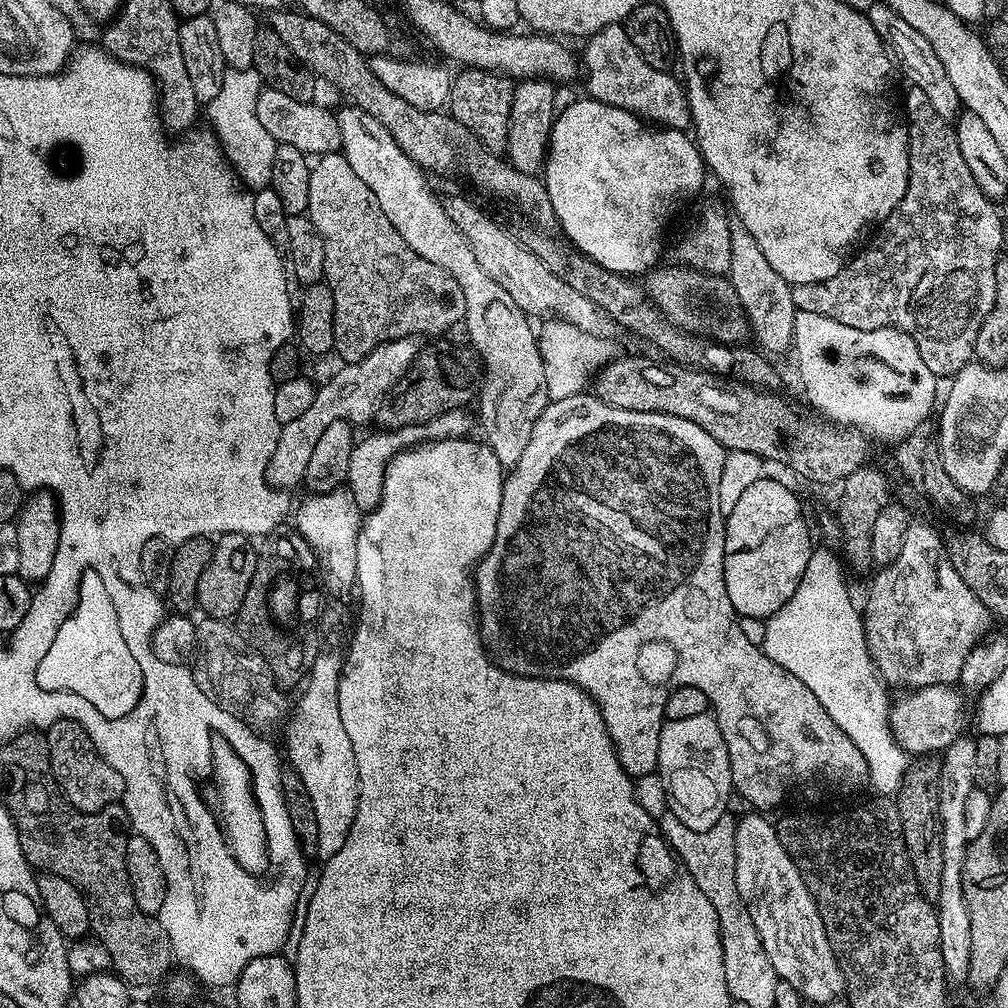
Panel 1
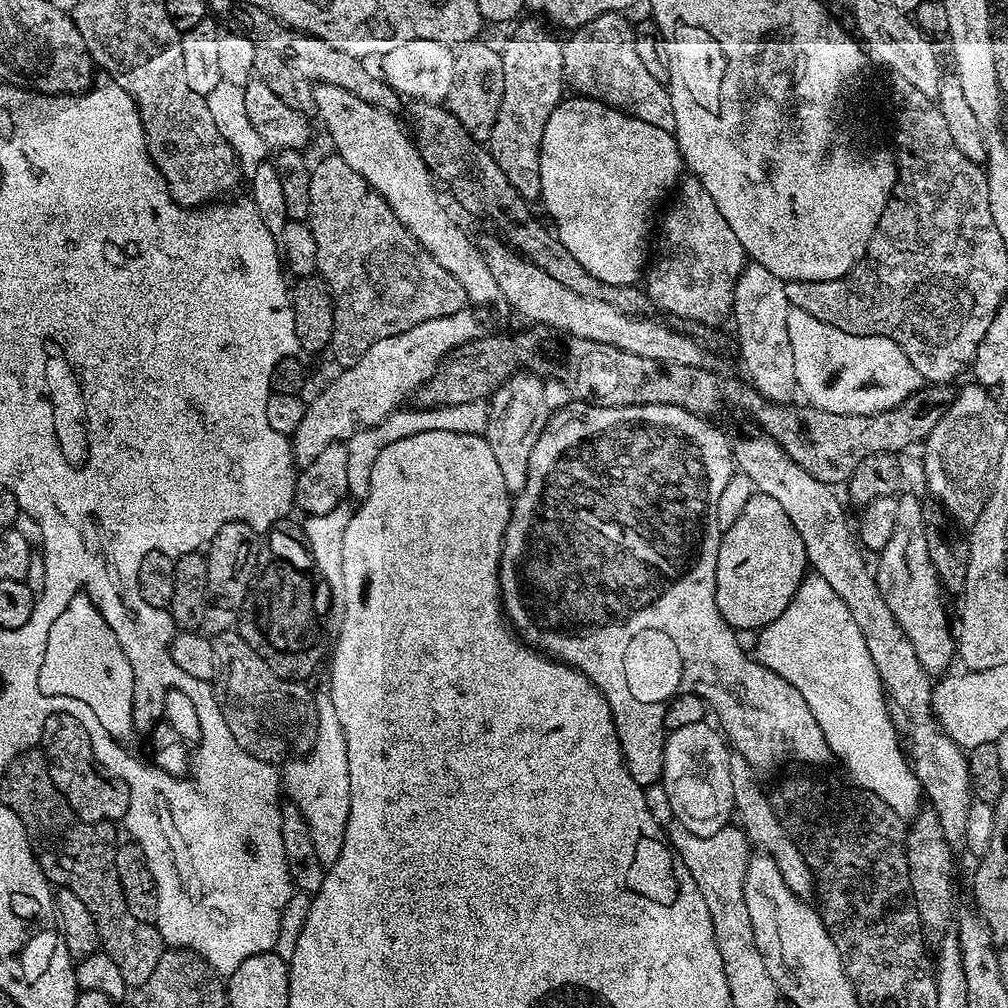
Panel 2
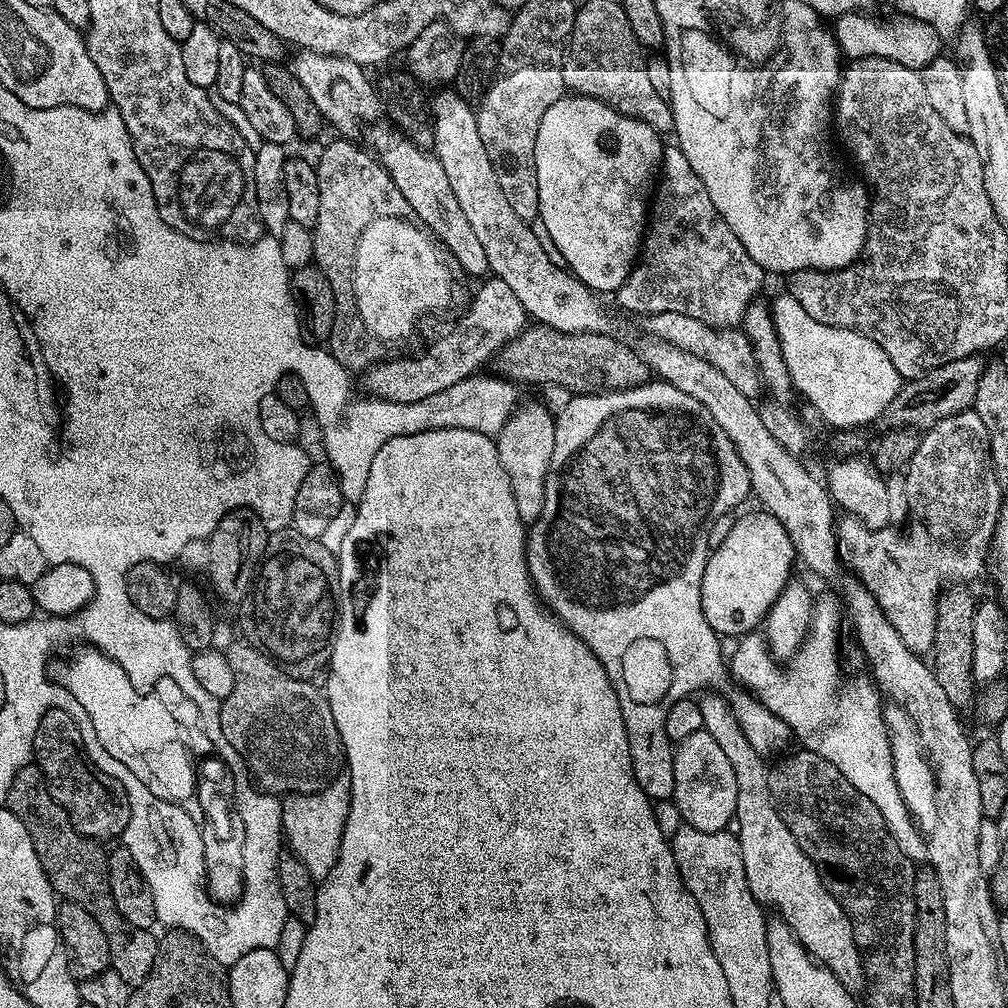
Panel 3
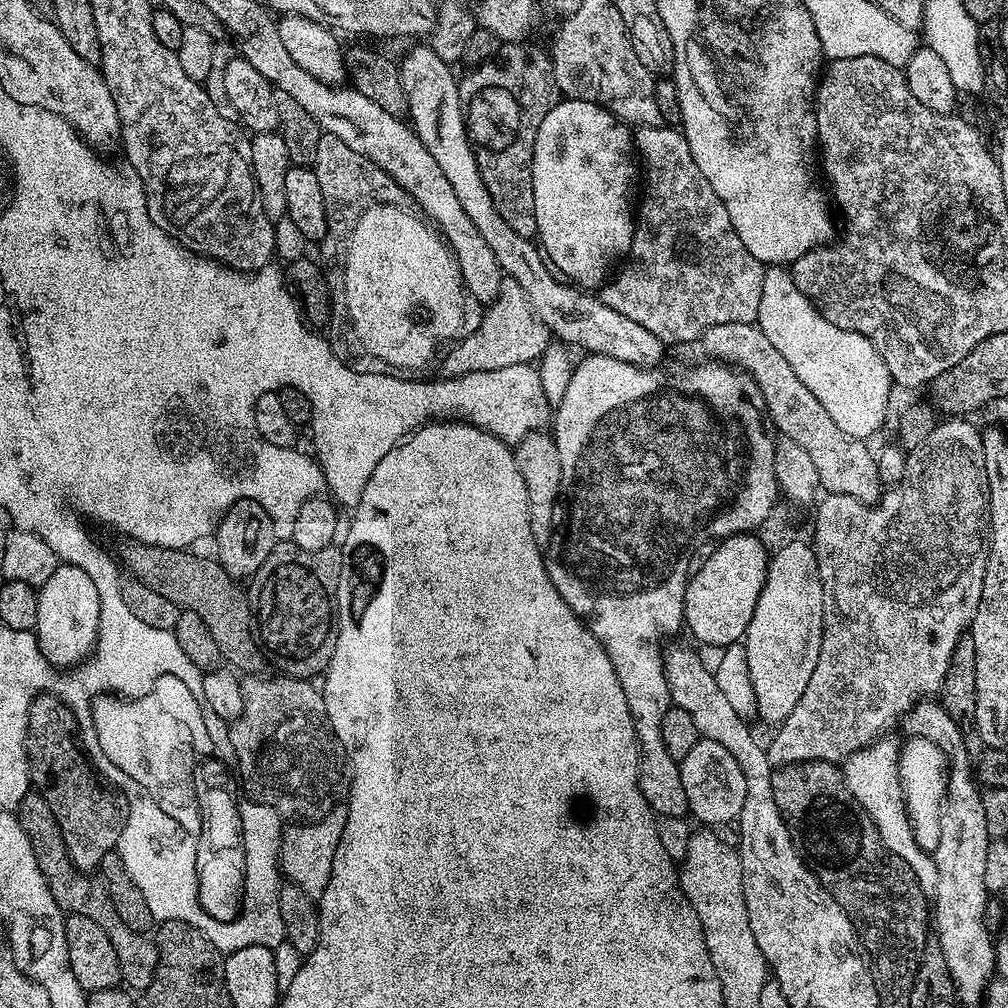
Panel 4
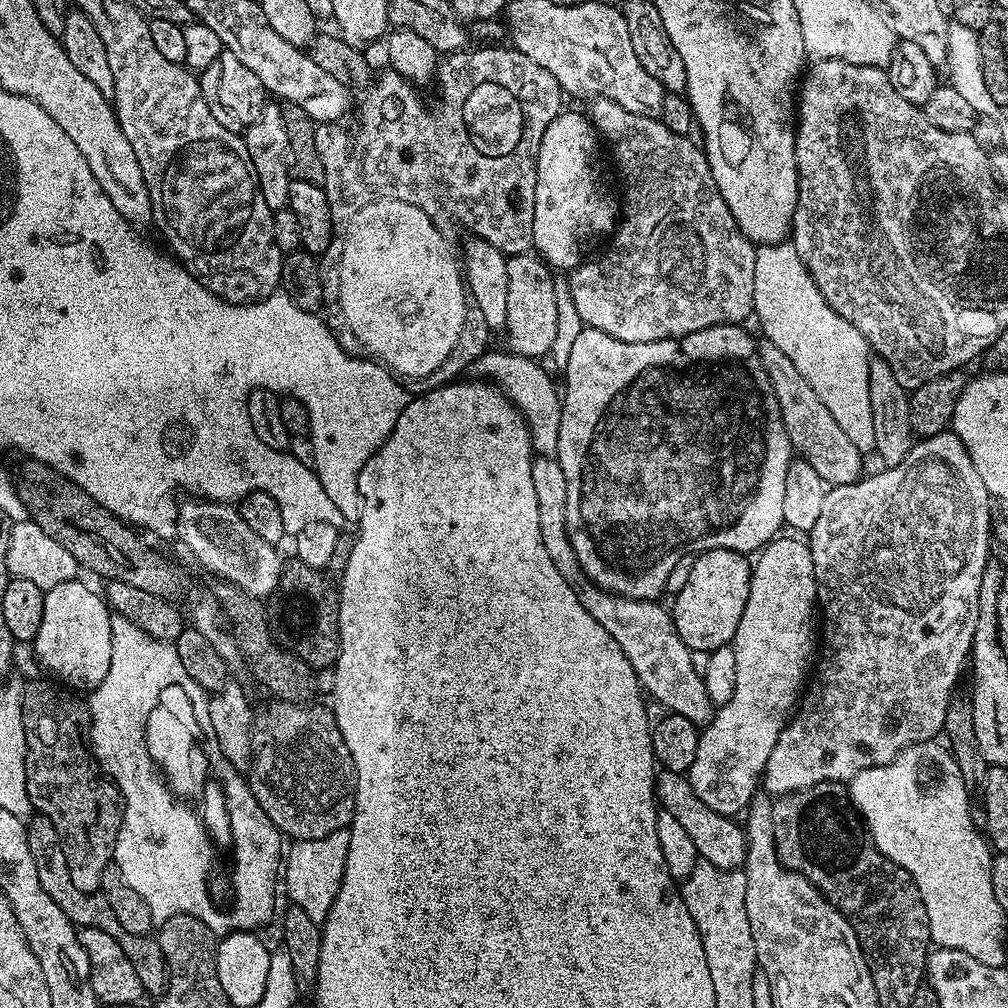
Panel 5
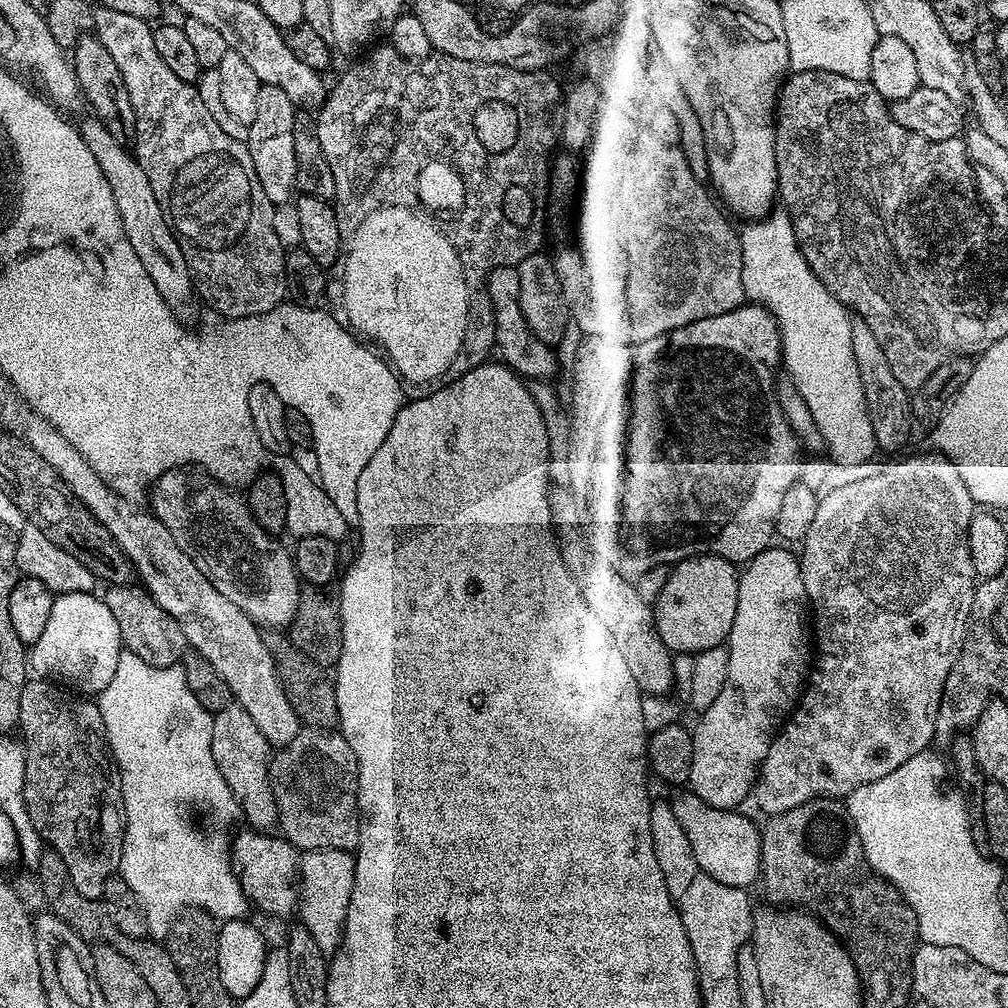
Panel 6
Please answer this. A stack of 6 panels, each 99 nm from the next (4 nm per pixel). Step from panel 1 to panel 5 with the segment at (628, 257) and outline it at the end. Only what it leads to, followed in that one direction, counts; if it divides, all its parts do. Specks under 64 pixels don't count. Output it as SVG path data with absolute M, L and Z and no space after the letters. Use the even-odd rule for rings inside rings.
M561 111L560 115L554 118L554 122L550 122L550 126L546 126L546 134L542 134L542 146L538 150L538 166L536 167L536 189L534 190L534 238L532 239L532 247L538 253L541 260L545 261L549 268L559 270L571 270L579 266L582 262L580 251L584 248L584 243L591 236L600 236L603 232L611 233L618 224L618 212L612 209L612 204L608 200L600 200L600 196L596 193L596 140L598 141L598 133L592 127L592 121L587 115L579 116L576 112Z

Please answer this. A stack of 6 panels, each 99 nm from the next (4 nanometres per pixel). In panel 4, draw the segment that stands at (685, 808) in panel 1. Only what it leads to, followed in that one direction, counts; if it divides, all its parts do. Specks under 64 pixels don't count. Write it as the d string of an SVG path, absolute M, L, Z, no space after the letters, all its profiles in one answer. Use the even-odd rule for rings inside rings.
M701 739L686 754L684 760L679 761L682 790L686 790L688 811L701 820L701 825L716 826L712 824L728 824L737 819L742 810L742 802L746 802L746 778L734 760L734 754L726 750L713 740Z

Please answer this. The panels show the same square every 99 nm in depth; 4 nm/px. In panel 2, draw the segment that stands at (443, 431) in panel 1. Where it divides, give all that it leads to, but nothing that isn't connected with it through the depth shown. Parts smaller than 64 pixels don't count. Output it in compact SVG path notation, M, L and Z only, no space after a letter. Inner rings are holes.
M462 402L461 405L442 406L441 408L408 406L403 410L394 411L378 426L356 432L352 435L351 440L347 441L348 457L350 458L350 466L348 467L349 493L353 497L356 495L356 498L367 496L370 490L370 476L374 470L374 462L380 459L380 451L402 438L430 430L450 430L450 434L483 436L487 425L488 404L484 402Z

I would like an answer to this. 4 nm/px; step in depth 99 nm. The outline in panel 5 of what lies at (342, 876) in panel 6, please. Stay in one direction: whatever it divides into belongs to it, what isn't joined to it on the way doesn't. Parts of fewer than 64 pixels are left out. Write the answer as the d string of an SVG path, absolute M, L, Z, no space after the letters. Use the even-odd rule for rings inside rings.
M348 828L342 830L334 830L334 834L330 834L326 838L310 838L309 840L297 840L291 845L293 848L287 849L286 855L282 860L282 888L288 891L288 896L295 907L300 908L306 914L306 918L310 918L314 923L323 925L324 919L330 914L330 906L334 906L334 898L338 898L338 890L340 889L340 883L342 882L342 874L346 870L346 854L348 853L348 847L350 846L350 831Z

